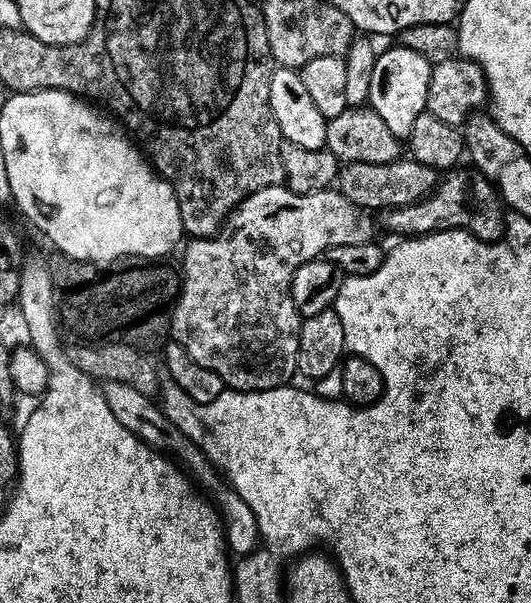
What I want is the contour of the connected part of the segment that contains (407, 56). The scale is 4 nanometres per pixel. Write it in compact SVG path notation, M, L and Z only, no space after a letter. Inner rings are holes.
M401 45L390 47L386 52L383 50L377 56L368 106L399 137L408 137L412 133L412 124L416 122L416 117L420 117L420 113L426 110L431 66L427 59L420 57L420 53Z

